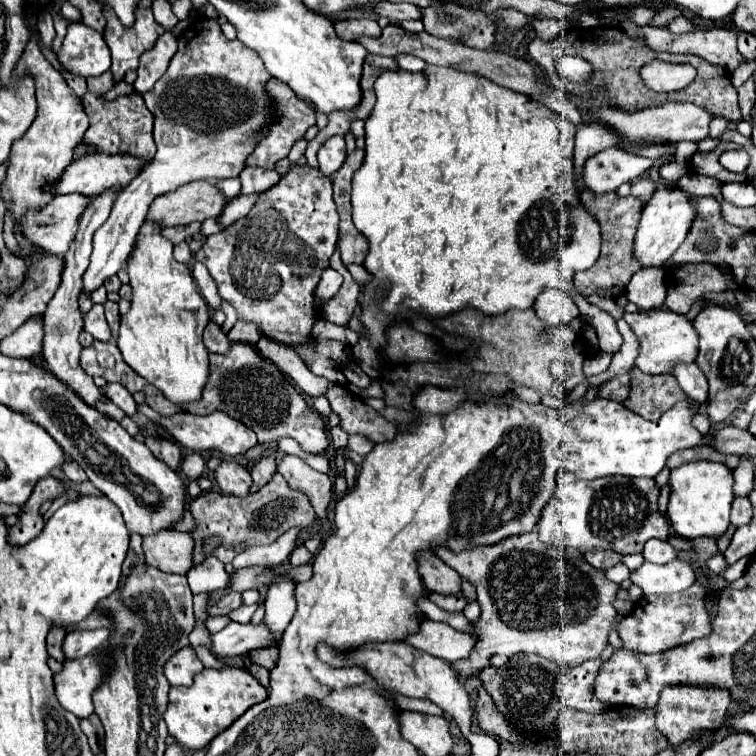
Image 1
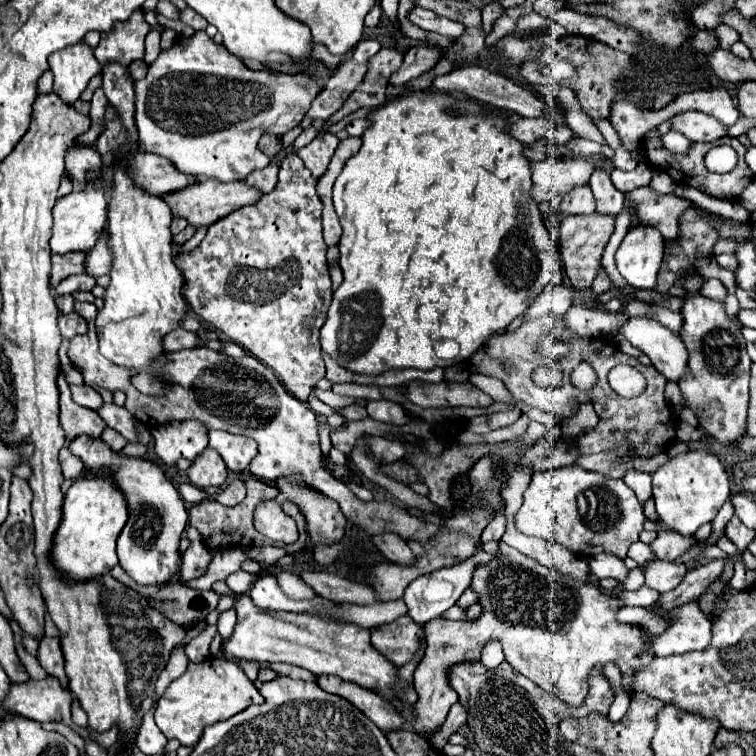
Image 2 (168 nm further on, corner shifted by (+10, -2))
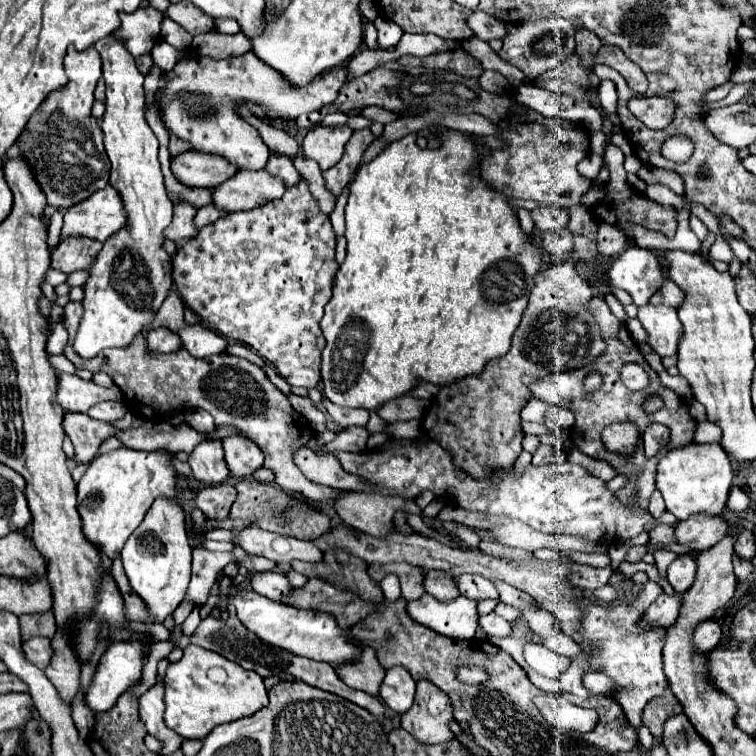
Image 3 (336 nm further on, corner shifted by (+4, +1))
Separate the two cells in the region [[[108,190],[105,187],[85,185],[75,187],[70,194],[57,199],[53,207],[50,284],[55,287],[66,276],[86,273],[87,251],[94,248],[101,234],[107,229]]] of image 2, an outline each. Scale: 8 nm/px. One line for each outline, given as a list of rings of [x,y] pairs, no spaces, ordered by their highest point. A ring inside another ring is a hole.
[[[85,185],[75,187],[70,194],[57,199],[53,207],[53,227],[49,245],[51,253],[67,254],[89,251],[107,229],[108,190],[105,187]]]
[[[74,251],[67,254],[51,253],[50,284],[55,287],[66,276],[86,273],[87,251]]]

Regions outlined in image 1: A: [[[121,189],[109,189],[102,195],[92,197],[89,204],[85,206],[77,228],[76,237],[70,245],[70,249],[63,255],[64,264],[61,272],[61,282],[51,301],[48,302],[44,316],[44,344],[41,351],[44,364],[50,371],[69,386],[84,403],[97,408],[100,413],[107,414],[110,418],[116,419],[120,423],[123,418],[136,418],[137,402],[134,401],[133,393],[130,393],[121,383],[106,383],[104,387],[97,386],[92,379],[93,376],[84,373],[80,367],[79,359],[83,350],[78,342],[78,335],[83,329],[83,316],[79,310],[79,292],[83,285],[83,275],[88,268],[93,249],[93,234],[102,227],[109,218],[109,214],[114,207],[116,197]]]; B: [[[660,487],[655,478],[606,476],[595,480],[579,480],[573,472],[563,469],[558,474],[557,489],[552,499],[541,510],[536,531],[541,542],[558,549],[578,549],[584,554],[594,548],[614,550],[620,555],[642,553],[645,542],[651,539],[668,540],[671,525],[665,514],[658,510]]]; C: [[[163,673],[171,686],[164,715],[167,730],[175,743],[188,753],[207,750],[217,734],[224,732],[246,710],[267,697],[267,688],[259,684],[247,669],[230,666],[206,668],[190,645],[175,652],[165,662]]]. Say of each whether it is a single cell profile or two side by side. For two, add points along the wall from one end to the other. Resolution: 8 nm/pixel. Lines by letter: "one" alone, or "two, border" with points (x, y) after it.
A: two, border (101, 387), (100, 390), (126, 416)
B: one
C: two, border (204, 667), (190, 685), (171, 687)

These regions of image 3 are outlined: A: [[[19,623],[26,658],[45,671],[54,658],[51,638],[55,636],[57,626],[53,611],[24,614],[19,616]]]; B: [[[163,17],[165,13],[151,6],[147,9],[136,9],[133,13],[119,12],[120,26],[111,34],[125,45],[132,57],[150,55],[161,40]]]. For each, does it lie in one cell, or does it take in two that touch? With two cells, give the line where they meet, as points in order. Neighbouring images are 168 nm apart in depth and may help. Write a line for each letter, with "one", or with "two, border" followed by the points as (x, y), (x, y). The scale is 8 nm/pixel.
A: two, border (50, 638), (37, 635), (31, 636), (23, 642)
B: one

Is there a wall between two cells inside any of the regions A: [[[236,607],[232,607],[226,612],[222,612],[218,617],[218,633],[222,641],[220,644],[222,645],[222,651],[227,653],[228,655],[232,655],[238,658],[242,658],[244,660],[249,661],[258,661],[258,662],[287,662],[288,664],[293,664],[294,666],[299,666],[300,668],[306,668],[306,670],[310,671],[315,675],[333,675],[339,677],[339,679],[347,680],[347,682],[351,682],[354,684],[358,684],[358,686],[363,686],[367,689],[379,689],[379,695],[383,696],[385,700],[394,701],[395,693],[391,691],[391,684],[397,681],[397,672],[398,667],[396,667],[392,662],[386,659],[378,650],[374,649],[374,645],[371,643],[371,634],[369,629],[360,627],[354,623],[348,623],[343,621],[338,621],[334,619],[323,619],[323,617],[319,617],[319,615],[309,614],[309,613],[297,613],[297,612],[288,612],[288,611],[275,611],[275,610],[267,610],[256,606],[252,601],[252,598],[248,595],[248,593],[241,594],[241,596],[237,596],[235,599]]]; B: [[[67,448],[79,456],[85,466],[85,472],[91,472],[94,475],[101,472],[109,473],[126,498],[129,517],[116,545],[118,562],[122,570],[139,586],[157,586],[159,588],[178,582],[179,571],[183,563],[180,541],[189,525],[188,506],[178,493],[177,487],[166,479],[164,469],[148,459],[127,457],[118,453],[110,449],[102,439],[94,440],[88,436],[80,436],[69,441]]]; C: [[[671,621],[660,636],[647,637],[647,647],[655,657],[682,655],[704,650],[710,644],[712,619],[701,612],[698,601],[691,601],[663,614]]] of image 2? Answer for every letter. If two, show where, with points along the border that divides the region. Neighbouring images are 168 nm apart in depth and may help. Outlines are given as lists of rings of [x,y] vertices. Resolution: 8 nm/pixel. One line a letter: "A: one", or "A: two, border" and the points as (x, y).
A: two, border (236, 607), (236, 623), (233, 627), (233, 632), (222, 646)
B: one
C: one

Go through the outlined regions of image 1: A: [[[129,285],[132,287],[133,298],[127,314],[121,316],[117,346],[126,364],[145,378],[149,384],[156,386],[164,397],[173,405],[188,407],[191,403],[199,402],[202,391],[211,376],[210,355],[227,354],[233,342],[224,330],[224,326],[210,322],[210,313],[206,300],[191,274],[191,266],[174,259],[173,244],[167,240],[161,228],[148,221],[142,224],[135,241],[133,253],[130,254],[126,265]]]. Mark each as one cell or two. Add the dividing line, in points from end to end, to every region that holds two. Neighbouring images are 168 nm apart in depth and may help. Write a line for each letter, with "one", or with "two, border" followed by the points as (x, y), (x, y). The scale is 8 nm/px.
A: two, border (209, 321), (203, 329), (202, 342), (211, 352)

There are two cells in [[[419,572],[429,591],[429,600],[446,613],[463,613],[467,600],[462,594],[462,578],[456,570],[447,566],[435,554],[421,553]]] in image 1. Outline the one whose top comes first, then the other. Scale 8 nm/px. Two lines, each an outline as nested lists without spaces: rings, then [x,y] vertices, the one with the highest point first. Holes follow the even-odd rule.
[[[435,554],[419,555],[419,572],[429,593],[451,597],[462,593],[461,576]]]
[[[429,593],[428,599],[442,608],[442,610],[444,610],[446,613],[463,613],[464,607],[467,605],[467,600],[462,593],[454,597]]]

